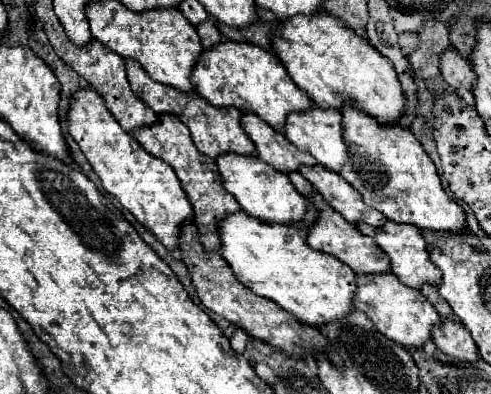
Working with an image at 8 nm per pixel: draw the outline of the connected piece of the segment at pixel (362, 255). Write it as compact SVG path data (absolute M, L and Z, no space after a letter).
M318 193L312 195L312 201L314 205L318 207L320 211L320 217L316 221L316 225L310 227L308 231L308 245L312 249L318 249L322 253L328 253L336 259L340 259L342 263L350 265L356 273L390 273L390 259L386 257L386 253L374 243L372 237L368 235L362 235L358 231L358 227L354 227L352 223L348 223L340 213L336 213L330 205L326 205L326 201L322 201L322 197Z

